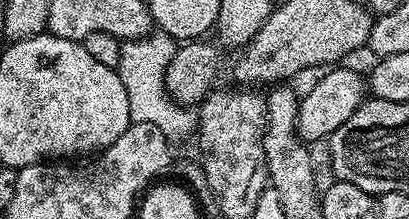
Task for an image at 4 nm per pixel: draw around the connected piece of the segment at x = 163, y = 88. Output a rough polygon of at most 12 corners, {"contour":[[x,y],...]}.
{"contour":[[176,39],[123,42],[118,64],[132,122],[183,138],[197,118],[173,100]]}

